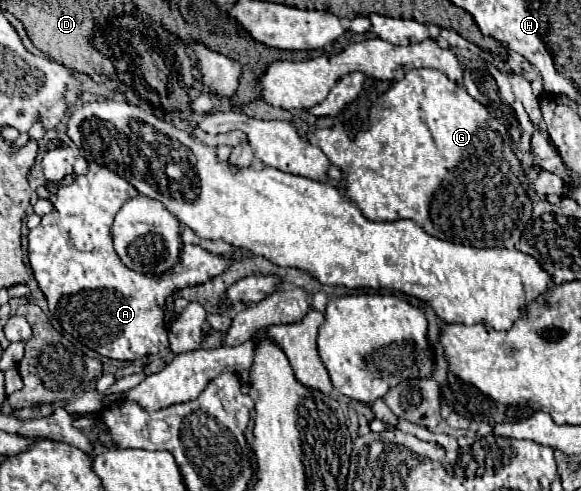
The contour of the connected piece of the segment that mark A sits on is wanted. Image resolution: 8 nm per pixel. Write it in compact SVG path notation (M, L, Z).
M91 163L87 175L77 177L71 185L61 187L57 191L57 195L53 197L53 211L49 215L43 215L41 223L35 229L31 229L27 237L29 263L39 283L39 289L43 291L49 303L49 313L61 323L63 329L67 315L67 321L71 323L73 331L77 331L77 339L83 345L87 345L103 357L119 361L135 361L145 355L157 355L165 351L169 347L169 341L163 325L163 301L175 291L211 281L213 277L225 273L229 267L225 259L205 251L199 245L185 245L183 257L179 257L175 267L165 271L163 275L143 275L125 267L113 249L111 223L119 207L135 195L137 191L125 179L119 179L119 175L107 171L107 167Z

